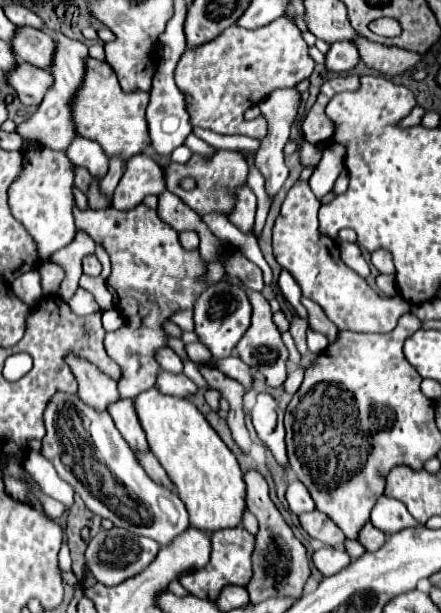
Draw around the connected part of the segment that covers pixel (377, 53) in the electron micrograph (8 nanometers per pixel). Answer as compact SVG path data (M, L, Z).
M364 37L356 39L354 45L360 51L360 59L368 67L372 67L384 75L406 73L422 59L420 53L408 53L408 51L398 49L398 47L386 47L380 43L370 43Z

